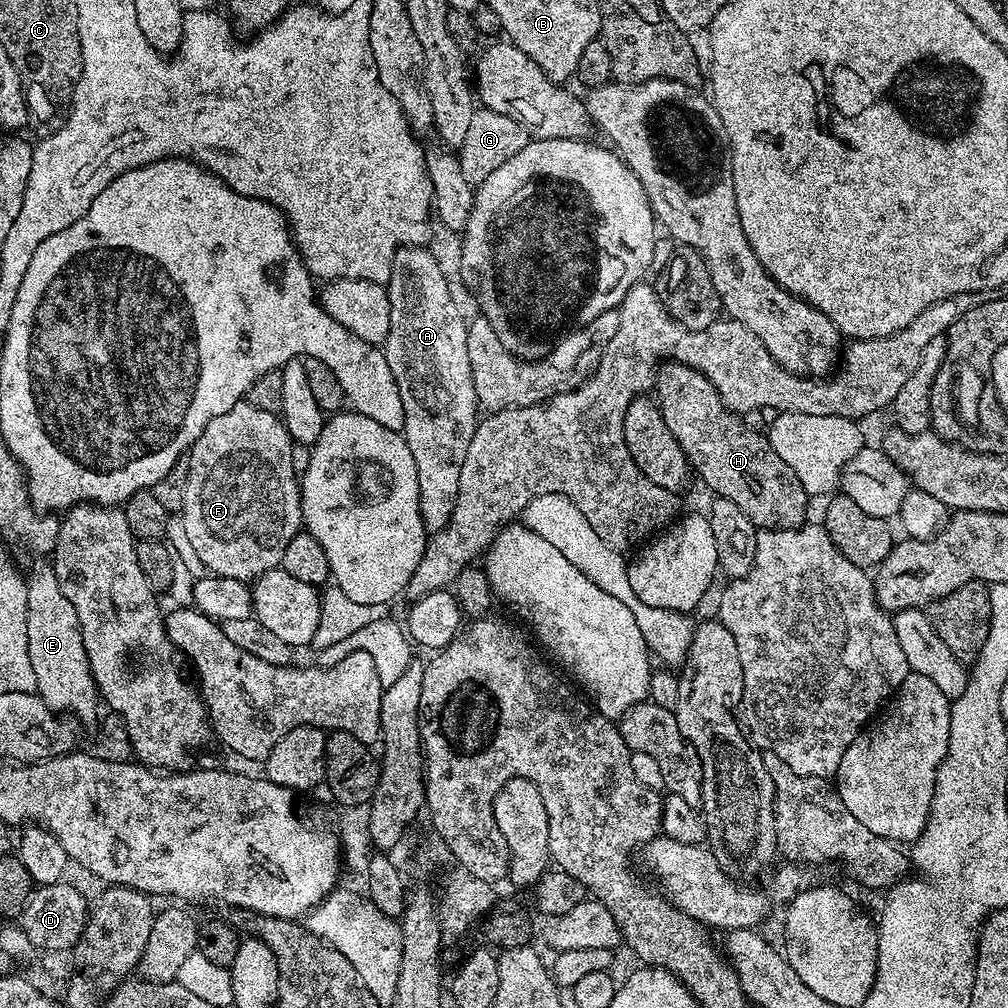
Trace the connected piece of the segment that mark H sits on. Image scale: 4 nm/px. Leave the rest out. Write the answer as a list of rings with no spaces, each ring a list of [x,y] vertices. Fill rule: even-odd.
[[[661,363],[654,372],[655,392],[654,403],[660,409],[670,434],[674,434],[674,438],[682,446],[691,471],[695,475],[696,472],[700,475],[701,482],[710,491],[716,492],[712,494],[721,500],[734,502],[734,506],[738,506],[738,510],[742,510],[742,514],[750,518],[757,530],[798,528],[809,519],[810,497],[805,492],[802,482],[798,482],[794,470],[790,470],[790,466],[786,466],[786,462],[778,458],[774,446],[770,446],[767,435],[760,428],[751,428],[744,421],[743,415],[729,412],[724,407],[718,390],[714,390],[712,383],[701,372],[685,364]]]

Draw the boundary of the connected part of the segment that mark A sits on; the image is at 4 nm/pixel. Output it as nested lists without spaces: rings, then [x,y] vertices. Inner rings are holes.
[[[409,246],[396,251],[386,285],[390,298],[390,334],[383,342],[382,351],[390,366],[390,374],[394,374],[394,382],[398,382],[398,394],[402,394],[402,435],[406,446],[410,446],[410,454],[414,454],[414,467],[418,470],[422,522],[425,529],[433,533],[443,530],[452,517],[458,494],[458,474],[462,474],[466,449],[470,446],[470,438],[474,438],[476,433],[478,405],[470,370],[470,354],[466,354],[469,321],[464,320],[452,297],[452,288],[448,285],[443,266],[436,261],[435,254],[428,250],[424,246]]]

